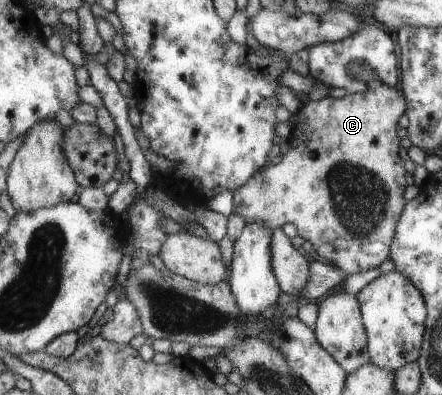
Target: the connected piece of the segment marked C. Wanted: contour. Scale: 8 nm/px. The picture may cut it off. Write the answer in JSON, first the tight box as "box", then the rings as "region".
{"box":[230,83,406,275],"region":[[[376,83],[375,89],[367,89],[363,93],[346,93],[343,97],[335,99],[334,97],[324,97],[320,100],[310,101],[306,104],[300,104],[300,108],[294,113],[292,118],[292,129],[288,137],[288,151],[281,157],[280,162],[263,167],[256,176],[251,174],[240,188],[235,188],[230,199],[232,200],[232,213],[238,214],[244,219],[245,223],[254,221],[261,222],[265,227],[272,230],[281,227],[287,222],[292,222],[296,226],[296,234],[302,240],[308,240],[311,243],[315,258],[335,264],[344,274],[352,275],[357,272],[376,268],[381,262],[388,258],[388,246],[391,246],[392,234],[395,234],[395,226],[402,214],[404,206],[404,186],[406,186],[406,170],[402,166],[402,160],[398,158],[398,136],[396,136],[396,120],[406,111],[406,102],[399,88],[390,88],[384,83]]]}

